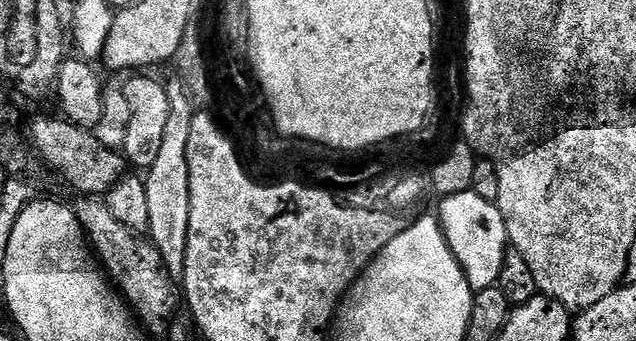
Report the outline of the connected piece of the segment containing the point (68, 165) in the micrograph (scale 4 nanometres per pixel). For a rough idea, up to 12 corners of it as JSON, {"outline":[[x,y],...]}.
{"outline":[[40,115],[36,151],[84,197],[126,174],[87,127]]}

